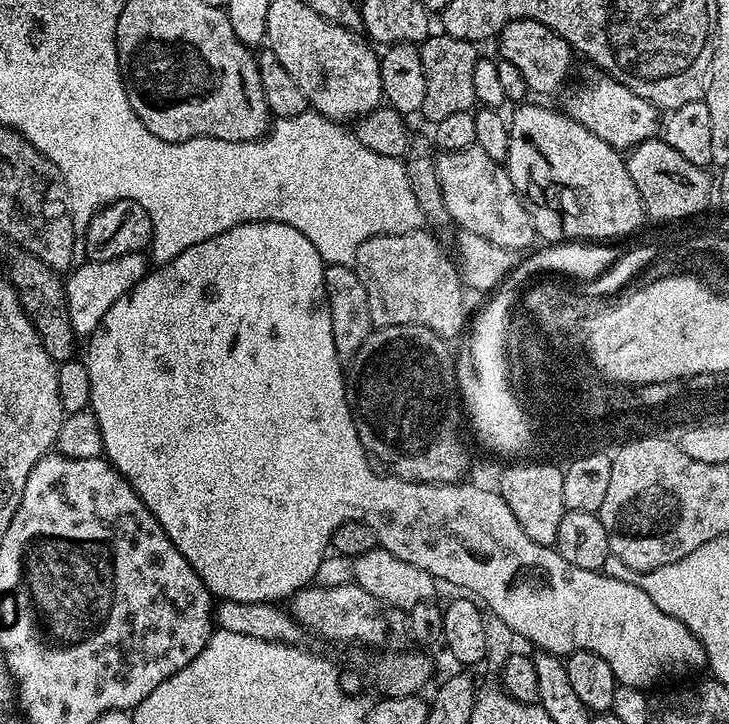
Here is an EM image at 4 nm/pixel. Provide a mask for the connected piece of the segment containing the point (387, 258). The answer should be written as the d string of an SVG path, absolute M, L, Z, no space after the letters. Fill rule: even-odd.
M428 230L375 236L358 246L354 265L362 286L370 298L370 318L377 328L421 324L445 342L466 328L464 295L457 265L440 249Z

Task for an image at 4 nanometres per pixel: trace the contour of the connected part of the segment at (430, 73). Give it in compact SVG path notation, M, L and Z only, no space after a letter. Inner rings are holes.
M447 34L429 35L419 45L422 70L426 74L426 102L420 112L435 126L450 114L462 114L476 104L474 94L474 62L478 59L477 45L470 40L454 38Z

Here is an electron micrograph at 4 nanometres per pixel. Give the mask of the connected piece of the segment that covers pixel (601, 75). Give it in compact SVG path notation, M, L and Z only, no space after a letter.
M593 71L593 76L588 76L584 84L577 88L568 86L563 89L564 96L563 111L571 120L576 120L590 134L598 134L602 142L617 150L631 150L636 145L653 139L661 131L662 116L656 105L646 102L646 98L638 98L634 90L626 90L622 82L606 72Z

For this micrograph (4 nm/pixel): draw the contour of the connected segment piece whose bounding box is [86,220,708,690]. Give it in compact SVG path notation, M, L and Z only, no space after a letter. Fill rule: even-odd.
M259 220L249 224L239 224L190 250L179 250L169 264L161 268L153 267L148 275L143 276L102 318L100 325L87 337L88 356L86 363L90 374L90 411L98 418L102 430L104 456L130 482L130 486L142 498L142 502L154 514L154 518L166 530L170 542L194 566L198 578L208 587L213 597L234 602L251 604L270 604L287 601L301 588L309 587L315 581L319 563L329 551L332 535L342 522L362 522L370 526L376 535L379 547L390 550L394 558L426 570L433 580L460 588L465 593L478 598L488 612L498 614L506 626L517 637L529 640L541 652L551 652L554 656L567 658L574 652L593 652L598 658L610 662L614 670L617 685L625 684L645 690L651 684L659 682L663 676L680 676L683 672L696 672L708 663L702 642L678 618L658 610L650 602L650 594L642 590L631 580L619 580L604 575L603 571L582 570L570 566L566 558L557 555L555 549L547 544L534 542L526 535L526 530L518 526L518 518L510 514L510 506L500 497L499 491L479 488L476 484L461 482L458 484L419 484L409 480L399 480L391 474L379 476L371 468L370 457L364 451L358 438L358 430L352 421L352 407L348 404L346 372L334 350L334 330L330 326L330 310L324 285L324 259L314 250L306 234L298 234L294 226L282 222Z

